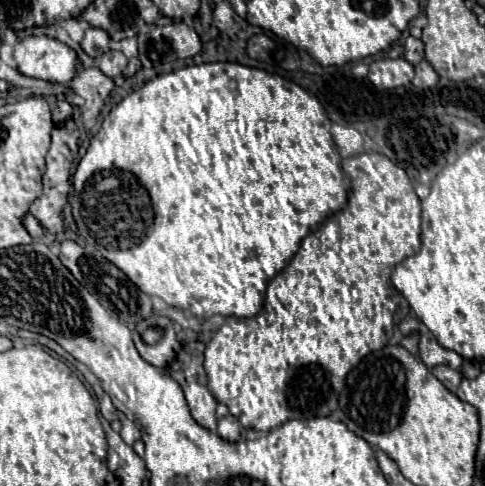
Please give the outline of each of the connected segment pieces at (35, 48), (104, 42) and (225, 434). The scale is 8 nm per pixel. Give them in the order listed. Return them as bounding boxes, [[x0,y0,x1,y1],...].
[[14,36,78,82],[82,28,110,58],[218,416,240,442]]

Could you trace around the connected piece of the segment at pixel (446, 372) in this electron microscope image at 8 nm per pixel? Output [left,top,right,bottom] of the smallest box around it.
[430,366,462,392]

